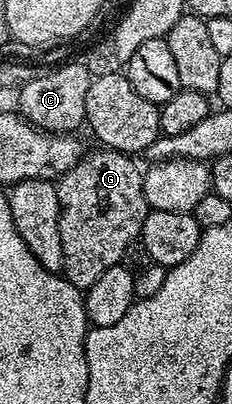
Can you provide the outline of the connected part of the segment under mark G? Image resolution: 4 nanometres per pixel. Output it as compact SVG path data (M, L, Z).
M100 147L99 152L88 151L77 161L63 176L58 177L54 181L57 190L57 198L59 199L59 229L61 230L61 254L63 255L62 277L67 281L70 287L76 290L86 290L93 286L93 282L97 282L97 278L101 278L101 274L105 274L105 270L109 270L113 266L123 264L123 255L125 250L134 241L140 239L143 231L143 223L149 211L145 202L145 190L143 189L143 173L142 167L138 168L134 164L132 157L125 152L115 152L111 148Z

